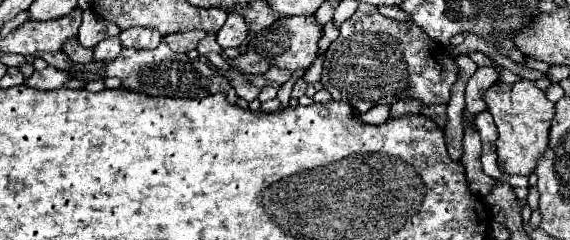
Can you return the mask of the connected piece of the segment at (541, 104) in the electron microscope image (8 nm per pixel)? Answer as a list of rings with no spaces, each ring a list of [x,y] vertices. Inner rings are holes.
[[[518,80],[514,84],[496,82],[488,90],[484,90],[482,98],[498,128],[496,150],[498,150],[500,170],[506,174],[530,176],[536,168],[536,160],[544,154],[548,146],[548,132],[550,132],[550,122],[554,118],[554,104],[530,80]]]

